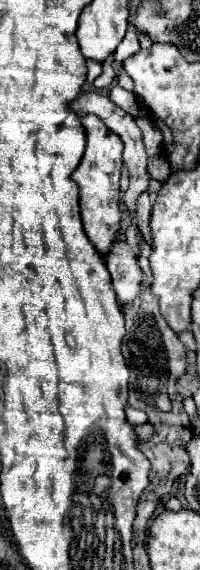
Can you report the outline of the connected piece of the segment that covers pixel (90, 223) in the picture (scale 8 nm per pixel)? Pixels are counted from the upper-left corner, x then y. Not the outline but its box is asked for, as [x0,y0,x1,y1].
[72,114,122,257]

